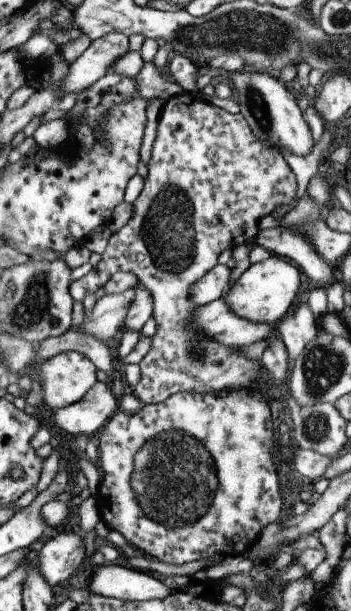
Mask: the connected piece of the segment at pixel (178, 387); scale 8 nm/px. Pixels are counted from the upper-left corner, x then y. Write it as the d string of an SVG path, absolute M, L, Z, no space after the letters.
M178 91L175 96L172 96L162 106L160 112L156 138L152 145L151 159L147 164L148 174L144 178L144 187L139 195L139 198L135 200L133 204L132 216L119 231L112 234L109 239L109 244L102 254L101 261L96 265L92 266L92 269L83 278L77 279L70 283L69 292L74 298L75 302L83 302L85 296L88 293L96 292L101 286L105 286L106 282L113 276L117 271L119 272L132 272L137 276L139 283L143 284L145 288L151 293L153 299L153 310L152 317L155 318L157 324L157 332L155 336L152 336L153 343L148 354L139 362L139 368L141 372L141 378L139 382L134 386L134 395L140 399L146 405L159 404L164 399L177 394L177 392L193 392L193 394L217 394L217 396L227 396L231 390L243 390L243 388L252 388L257 386L257 378L259 378L259 370L262 368L262 363L259 359L249 360L241 354L241 350L238 347L228 347L211 340L207 334L195 330L195 324L191 320L193 312L195 312L195 304L189 298L189 290L192 290L193 284L197 280L201 280L211 268L213 268L219 260L219 254L225 252L225 250L232 250L238 243L253 241L257 242L255 237L259 234L260 229L259 221L263 216L269 216L273 212L282 206L291 204L295 200L297 192L297 180L295 180L295 174L285 161L285 158L281 154L281 151L277 148L273 148L273 144L265 144L261 142L253 130L249 128L247 120L241 113L232 114L226 110L213 105L206 97L197 94L187 94L186 92Z

